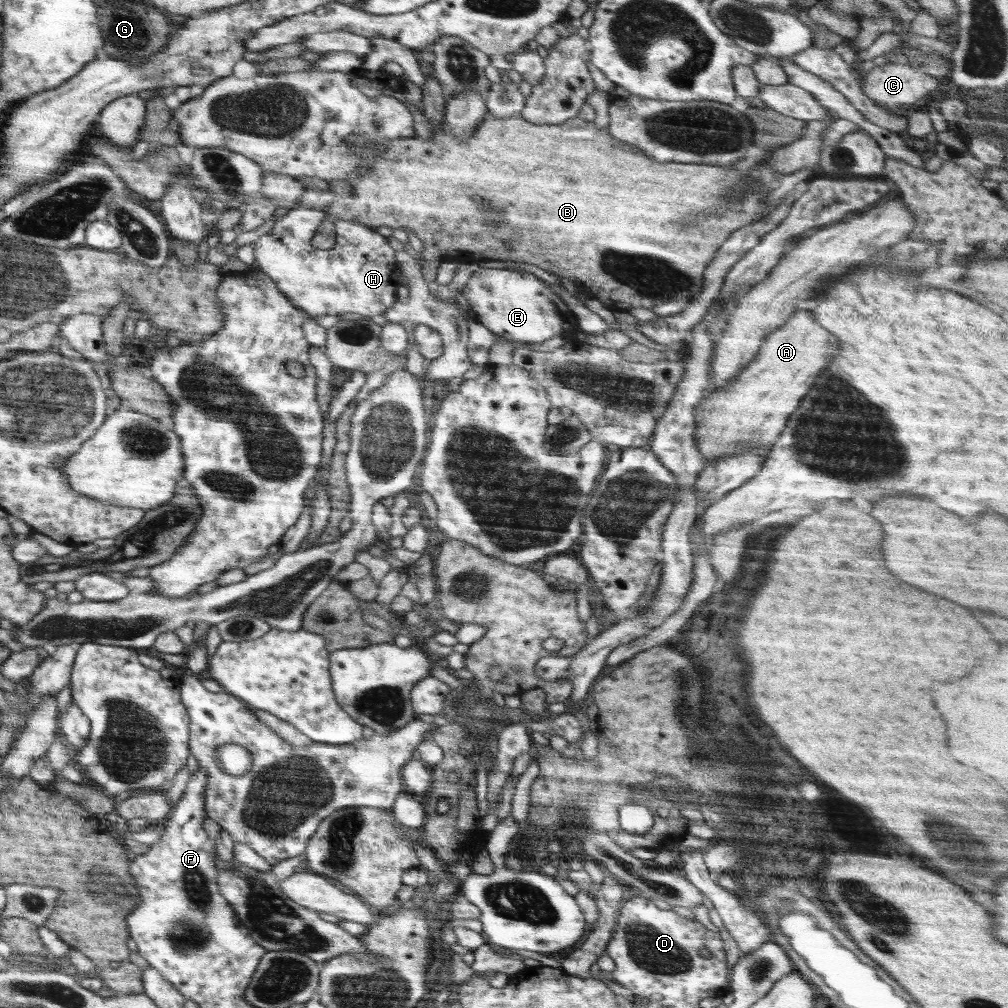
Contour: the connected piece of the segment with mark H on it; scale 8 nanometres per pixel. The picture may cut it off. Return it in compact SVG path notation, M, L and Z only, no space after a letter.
M324 208L290 209L280 220L276 221L270 232L252 242L255 263L263 273L273 279L280 291L287 294L292 304L306 312L305 319L314 321L315 318L321 316L340 317L347 312L355 312L370 318L382 315L395 303L396 289L401 278L401 269L394 258L395 250L375 228L360 224L360 222L342 219L334 222L336 241L333 248L325 250L314 248L311 245L312 238L318 226L324 222L324 218L326 218Z

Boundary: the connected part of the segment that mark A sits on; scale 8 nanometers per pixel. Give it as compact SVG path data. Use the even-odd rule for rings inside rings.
M802 309L794 312L783 326L764 340L758 357L746 368L742 368L742 372L738 372L738 376L727 385L726 389L712 391L696 406L694 439L698 443L698 451L708 460L714 460L720 456L743 456L762 442L774 443L784 430L788 417L800 406L800 401L810 393L816 376L830 365L834 356L838 356L838 352L840 352L840 344L830 332L826 331L826 328L814 320L812 312Z

